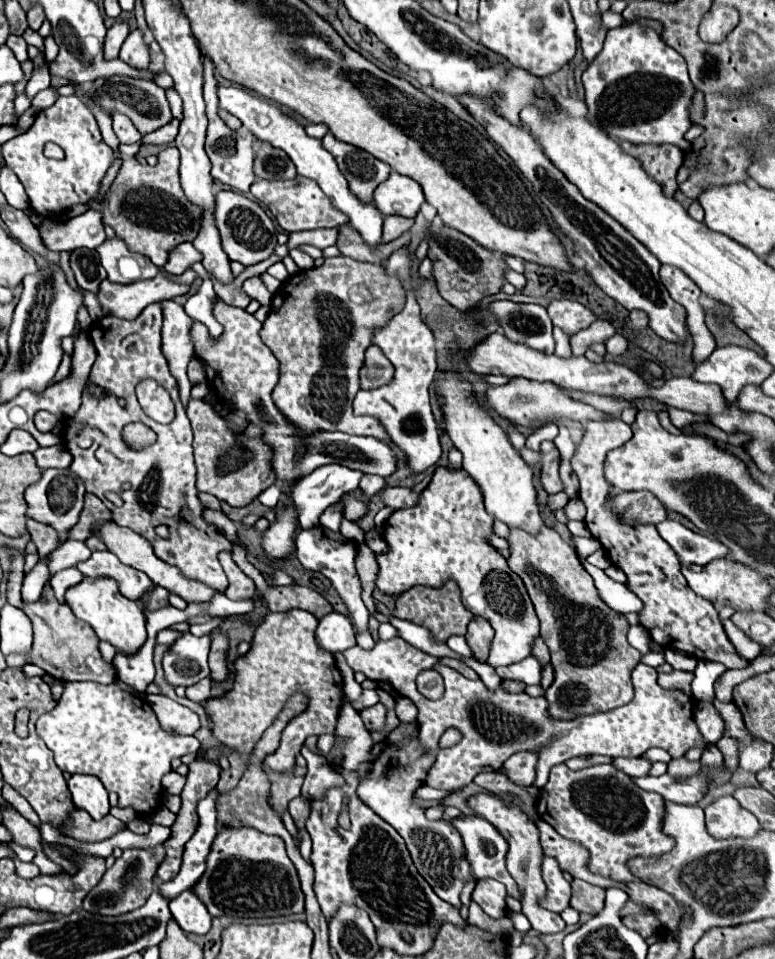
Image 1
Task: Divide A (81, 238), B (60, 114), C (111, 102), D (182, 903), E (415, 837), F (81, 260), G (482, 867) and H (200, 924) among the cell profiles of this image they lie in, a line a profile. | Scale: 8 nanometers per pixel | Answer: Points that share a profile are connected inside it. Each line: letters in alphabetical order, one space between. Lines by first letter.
A
B
C
D H
E
F
G

